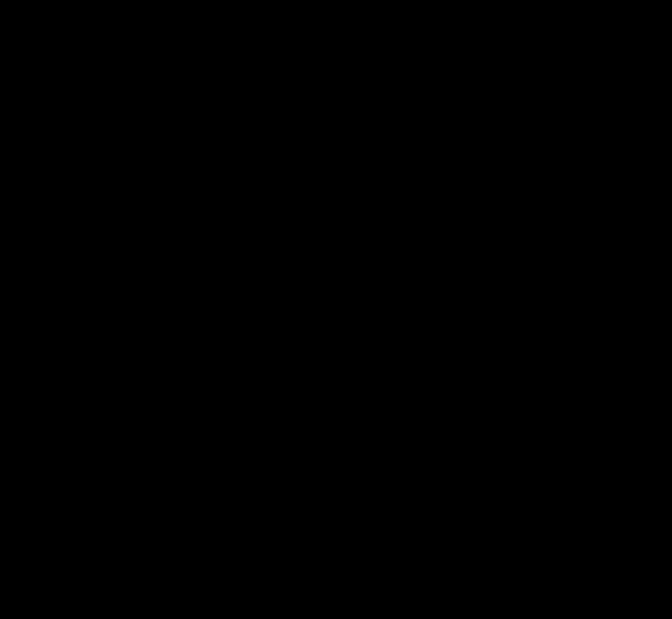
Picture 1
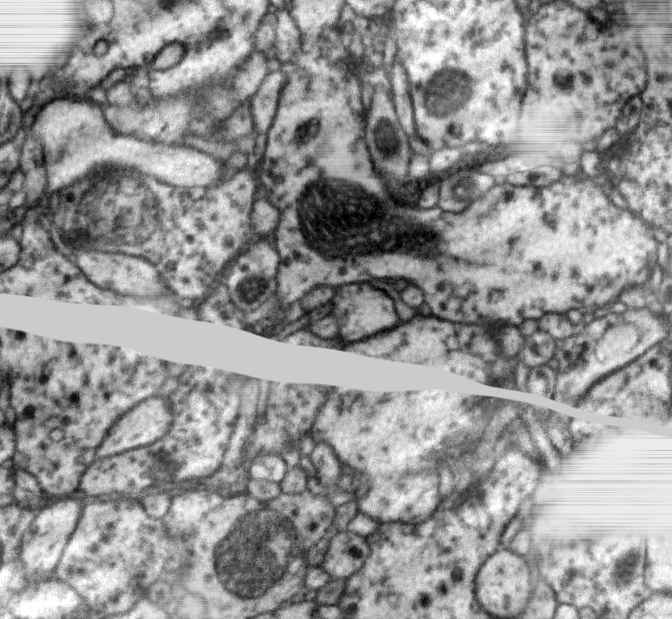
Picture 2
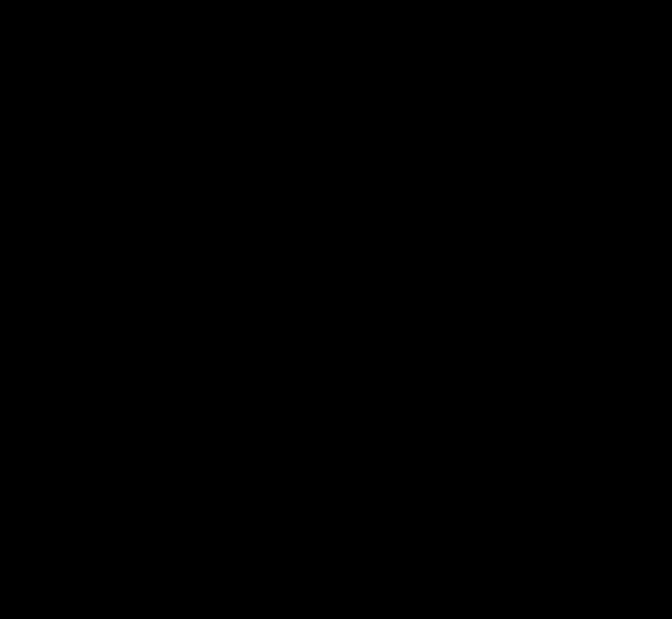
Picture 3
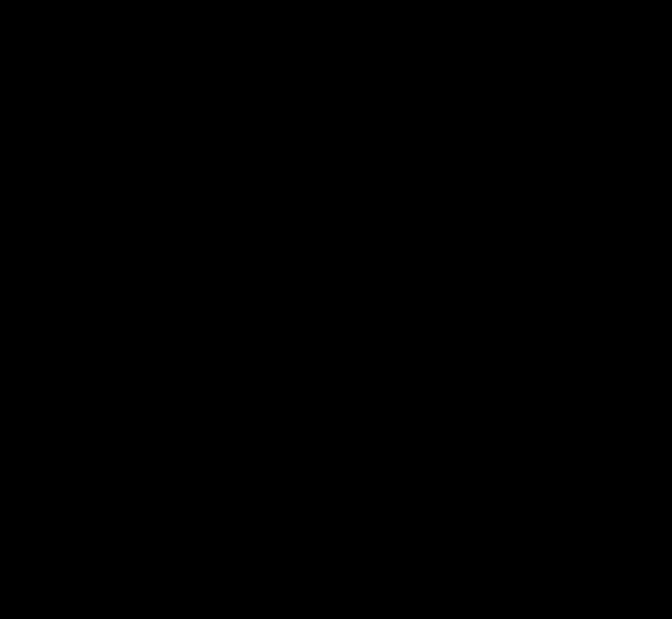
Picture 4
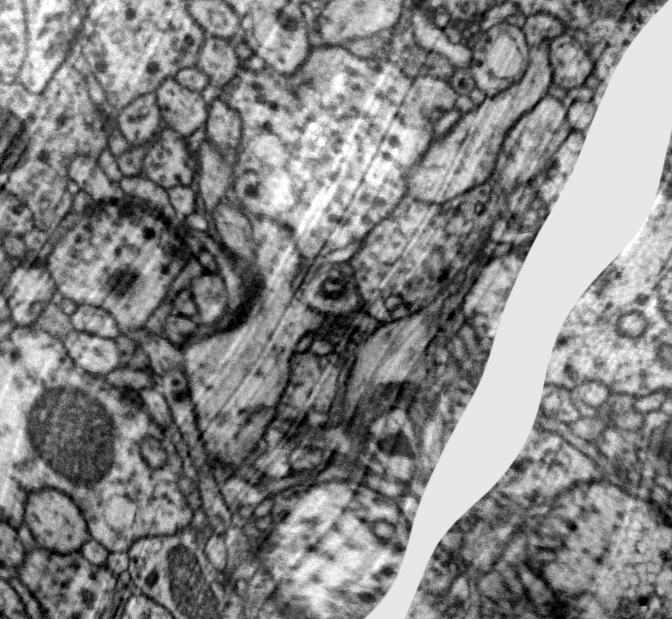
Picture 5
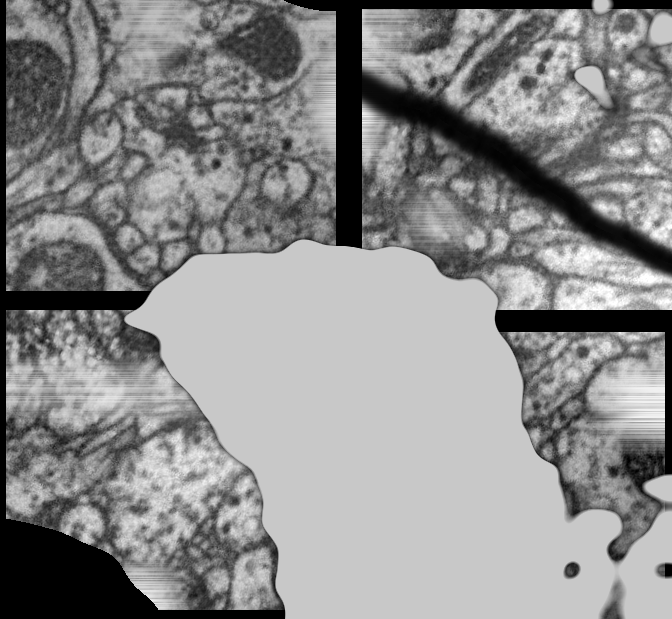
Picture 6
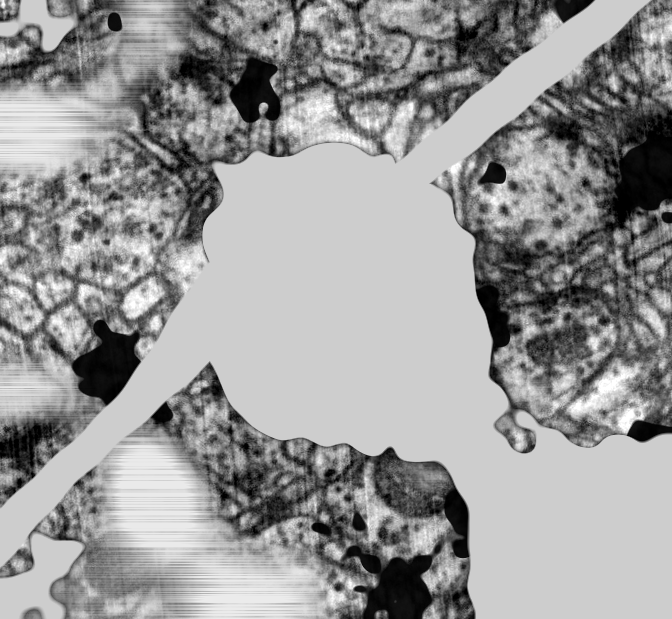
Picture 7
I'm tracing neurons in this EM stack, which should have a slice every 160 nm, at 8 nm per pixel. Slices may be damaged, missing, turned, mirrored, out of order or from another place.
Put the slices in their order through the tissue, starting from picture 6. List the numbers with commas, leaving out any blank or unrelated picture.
6, 7, 5, 2

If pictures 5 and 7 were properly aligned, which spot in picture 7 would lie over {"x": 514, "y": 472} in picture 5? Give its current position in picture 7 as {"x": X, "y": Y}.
{"x": 378, "y": 53}

